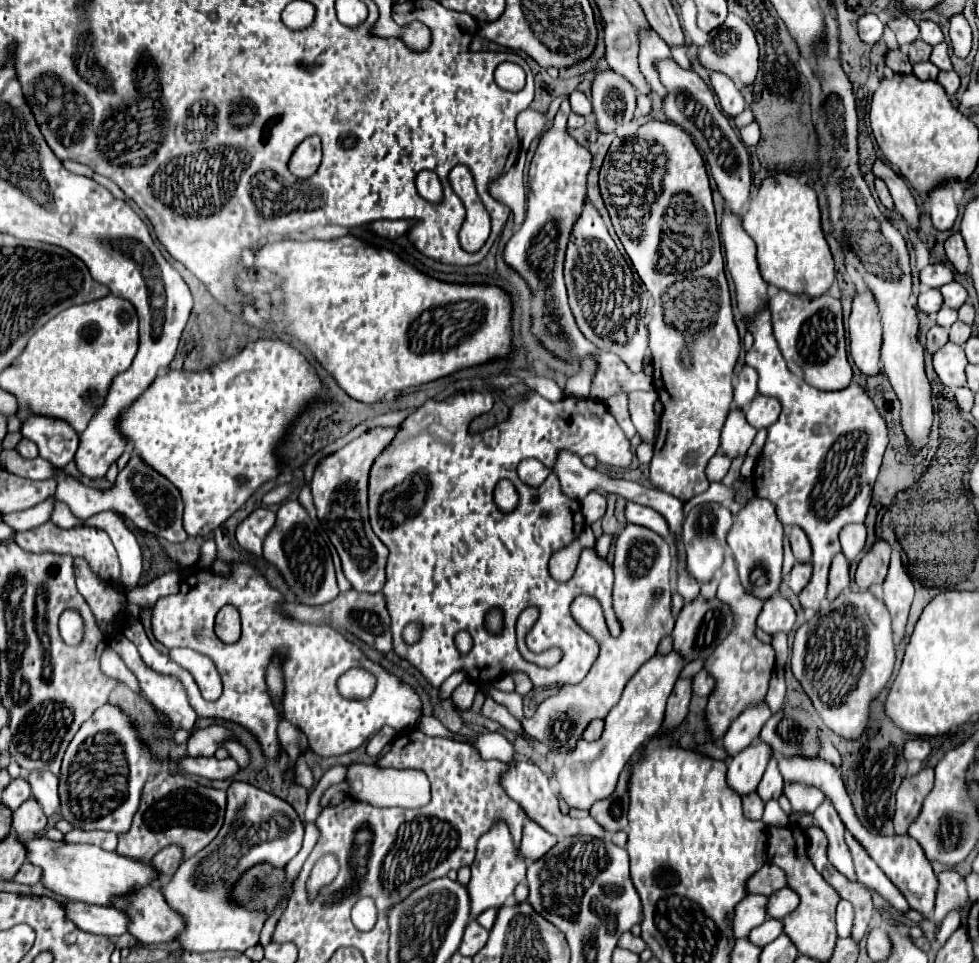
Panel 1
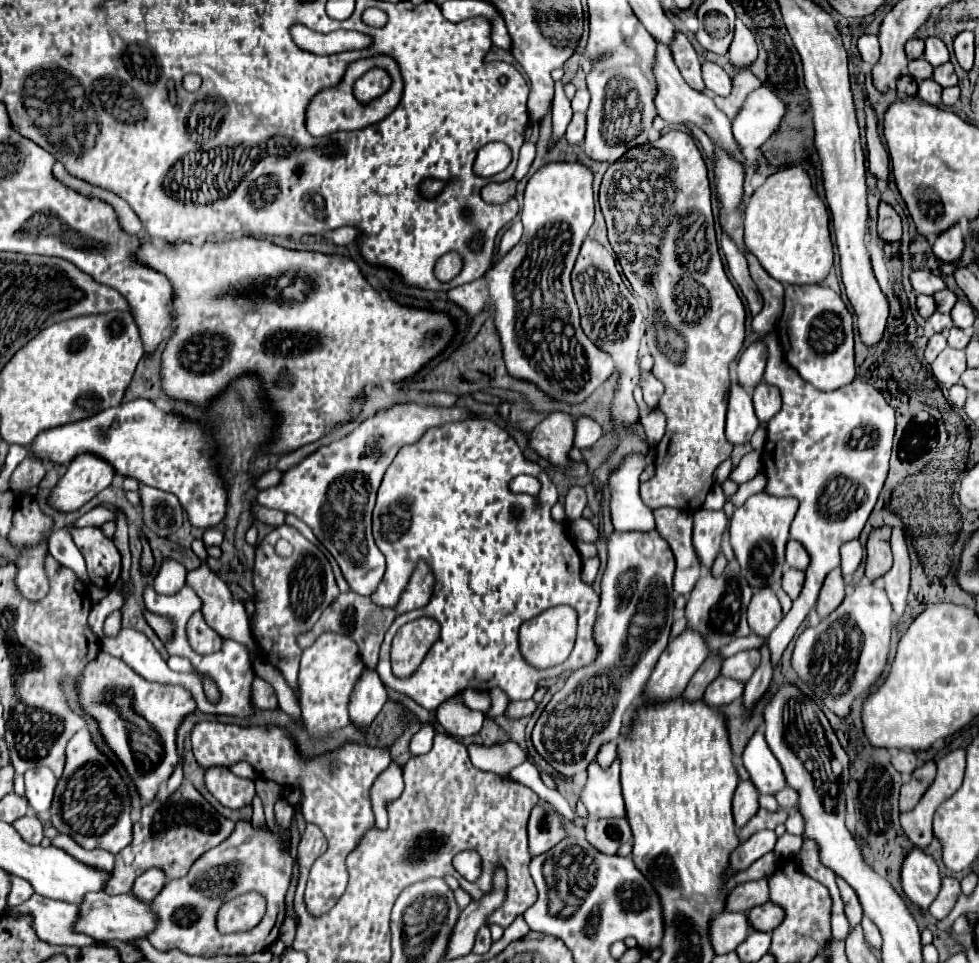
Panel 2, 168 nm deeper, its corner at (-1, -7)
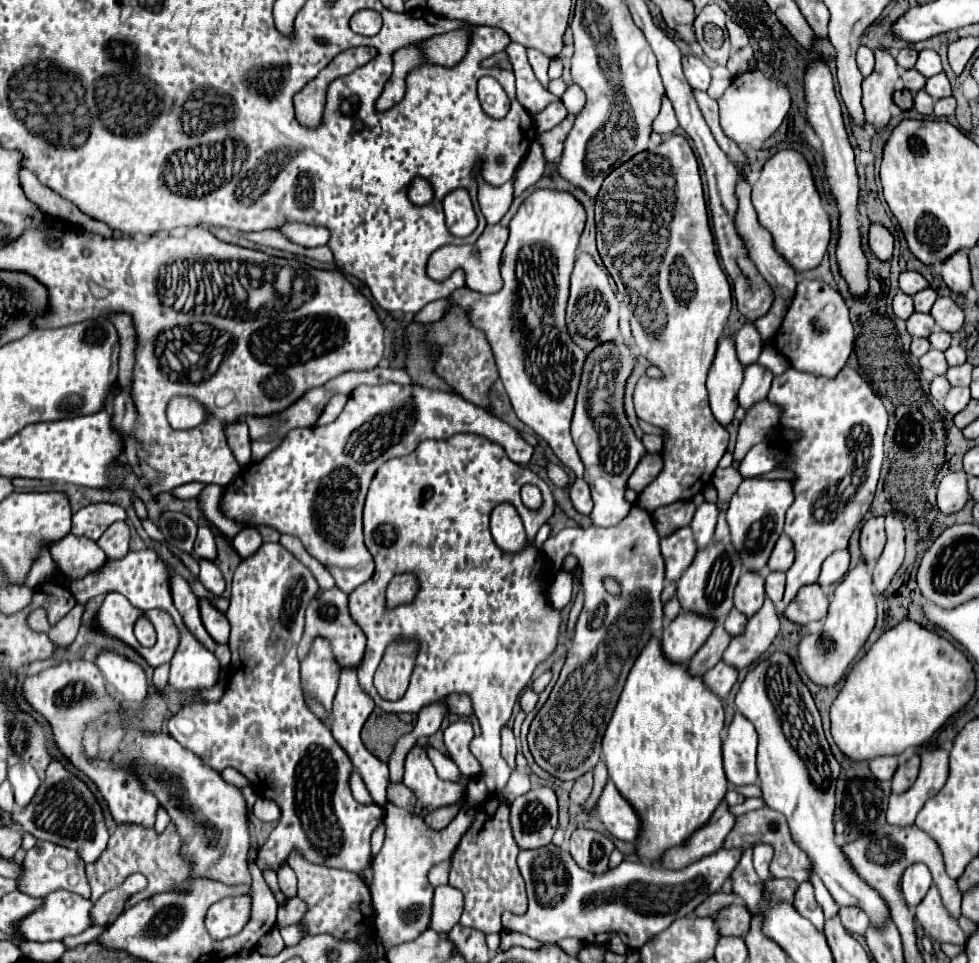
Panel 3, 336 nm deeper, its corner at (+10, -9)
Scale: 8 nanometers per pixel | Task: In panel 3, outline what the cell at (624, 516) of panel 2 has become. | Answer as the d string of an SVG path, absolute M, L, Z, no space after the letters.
M621 342L603 344L603 348L595 348L595 352L589 352L571 422L573 442L585 464L583 478L589 484L595 502L591 520L595 526L603 528L619 524L631 512L633 504L625 500L627 480L635 472L641 458L647 454L647 448L633 434L623 412L623 388L627 376L631 374L633 358L635 354L627 350Z

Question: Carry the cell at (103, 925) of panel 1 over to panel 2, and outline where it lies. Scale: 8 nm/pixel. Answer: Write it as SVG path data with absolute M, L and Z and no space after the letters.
M32 894L26 902L20 906L14 906L8 910L12 916L28 914L32 916L32 928L38 936L38 940L56 944L56 946L94 946L96 940L74 932L72 926L78 918L78 906L42 898L40 894Z

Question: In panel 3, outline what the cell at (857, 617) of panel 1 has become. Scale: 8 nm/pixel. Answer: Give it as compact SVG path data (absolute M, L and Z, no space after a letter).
M861 562L853 570L849 570L843 582L835 588L829 612L819 622L819 630L815 634L803 636L803 640L797 644L799 664L809 676L809 680L821 688L835 686L845 676L845 670L855 660L859 650L865 646L869 634L875 628L875 620L877 620L877 604L871 586L871 572L867 564Z

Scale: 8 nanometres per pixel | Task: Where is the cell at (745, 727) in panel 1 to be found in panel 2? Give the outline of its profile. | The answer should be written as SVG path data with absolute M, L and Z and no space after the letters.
M766 642L760 646L760 654L762 654L762 662L758 666L758 670L754 670L754 674L750 676L750 680L746 682L746 690L744 690L744 706L752 708L756 704L756 700L768 690L770 686L770 678L772 678L772 662L770 662L770 650L766 650Z

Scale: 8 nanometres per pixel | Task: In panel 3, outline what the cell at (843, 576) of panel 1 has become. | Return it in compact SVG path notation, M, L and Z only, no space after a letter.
M807 584L799 590L795 600L787 606L785 616L791 622L805 626L813 620L821 620L827 614L827 606L829 606L829 600L827 600L827 594L821 590L821 586Z

